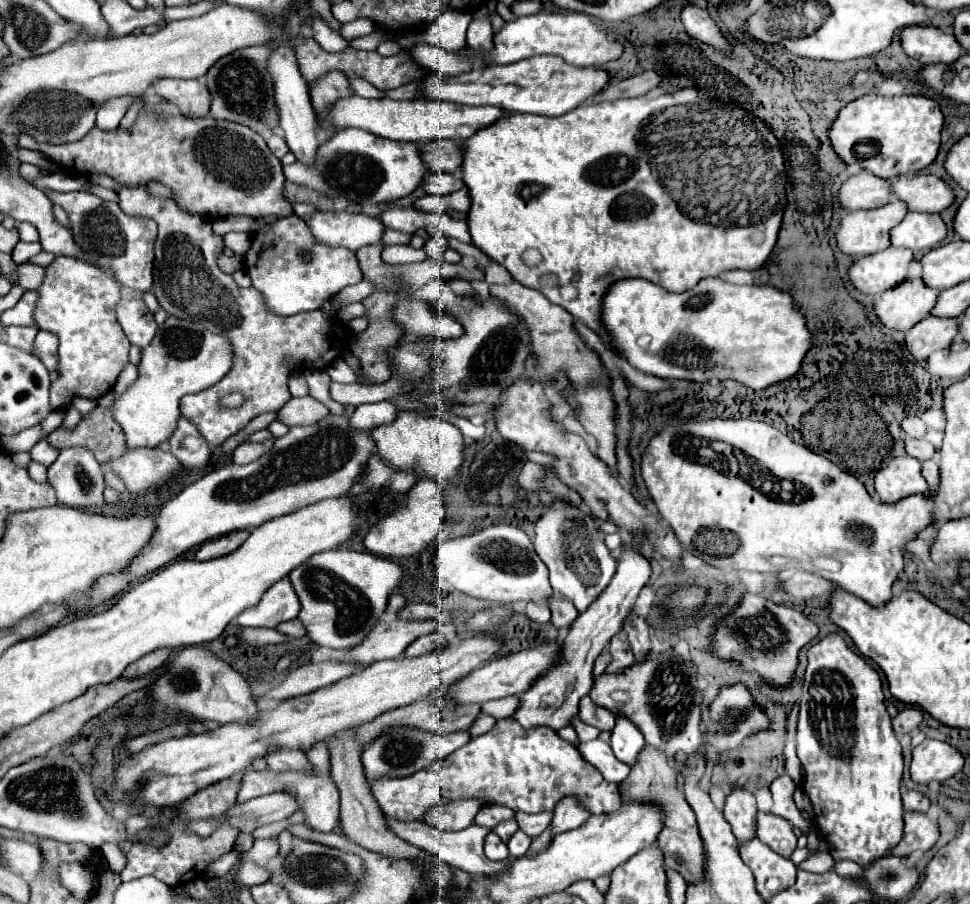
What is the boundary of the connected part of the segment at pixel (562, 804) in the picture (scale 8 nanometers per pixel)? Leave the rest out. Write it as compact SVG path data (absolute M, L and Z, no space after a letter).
M569 795L565 799L561 799L553 811L553 821L551 825L533 841L529 853L533 851L543 851L553 835L559 835L559 833L565 833L565 831L571 831L571 829L577 829L581 827L587 819L591 817L589 811L585 811L585 807L581 807L581 801L575 797L575 795Z

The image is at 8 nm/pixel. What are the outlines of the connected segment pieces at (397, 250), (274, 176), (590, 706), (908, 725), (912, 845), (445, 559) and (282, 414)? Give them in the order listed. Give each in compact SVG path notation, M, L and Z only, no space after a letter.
M409 244L387 245L383 249L383 261L389 265L401 265L401 263L419 263L425 261L425 249L414 249Z
M145 107L129 129L103 131L93 127L85 139L65 145L37 143L29 135L19 137L19 147L39 151L61 169L77 169L83 175L105 173L125 185L145 185L159 181L173 189L181 209L205 219L227 215L289 217L291 203L283 197L283 165L269 151L265 139L253 129L229 121L185 119Z
M591 697L581 699L579 703L579 719L585 721L587 725L597 727L599 731L611 731L615 727L615 717L611 715L611 711L607 711L605 707L599 707L591 701Z
M905 707L895 719L893 719L893 729L897 735L901 733L911 733L917 729L921 723L921 711L917 707Z
M905 811L903 821L905 821L903 839L893 849L893 855L909 857L915 851L929 851L937 843L939 827L925 813Z
M493 525L485 527L473 535L455 537L439 545L437 549L437 573L439 577L449 583L453 589L471 595L475 599L485 599L489 603L515 603L515 601L539 601L549 599L553 595L553 589L547 579L547 567L537 557L531 539L513 525Z
M301 397L301 399L289 399L285 407L277 413L277 419L289 427L299 427L299 425L313 425L319 423L331 415L331 411L319 403L313 397Z

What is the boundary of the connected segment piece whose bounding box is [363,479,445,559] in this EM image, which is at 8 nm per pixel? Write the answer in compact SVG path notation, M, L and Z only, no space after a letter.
M419 479L409 491L405 507L393 511L391 515L383 517L377 525L373 525L367 531L363 545L367 551L381 557L389 557L389 559L409 557L425 549L435 539L435 535L443 529L443 525L445 525L445 509L441 501L441 487L433 479Z

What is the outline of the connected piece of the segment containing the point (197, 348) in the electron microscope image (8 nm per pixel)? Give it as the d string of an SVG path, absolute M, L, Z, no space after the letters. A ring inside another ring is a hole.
M169 317L163 327L159 327L153 343L141 351L137 381L129 385L113 405L113 419L121 425L127 437L127 447L157 447L167 441L177 429L177 421L181 417L179 399L187 393L207 389L225 377L231 367L229 349L231 345L223 337L203 331L201 325ZM173 347L181 347L183 353L175 357Z

